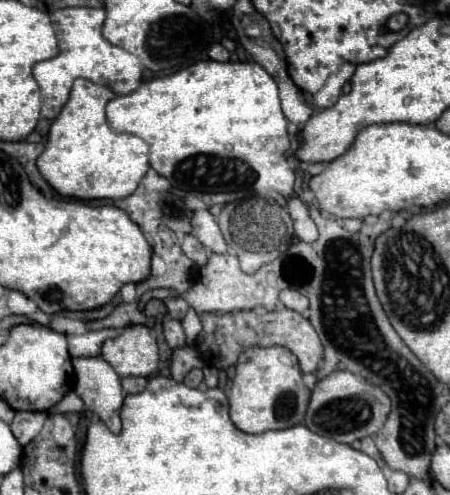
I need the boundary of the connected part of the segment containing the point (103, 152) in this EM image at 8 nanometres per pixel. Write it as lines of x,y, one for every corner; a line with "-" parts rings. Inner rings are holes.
78,78
72,86
70,100
50,126
46,150
38,158
38,170
62,196
80,200
126,198
148,172
148,144
134,134
114,132
106,120
106,104
112,98
116,98
116,94
108,86

